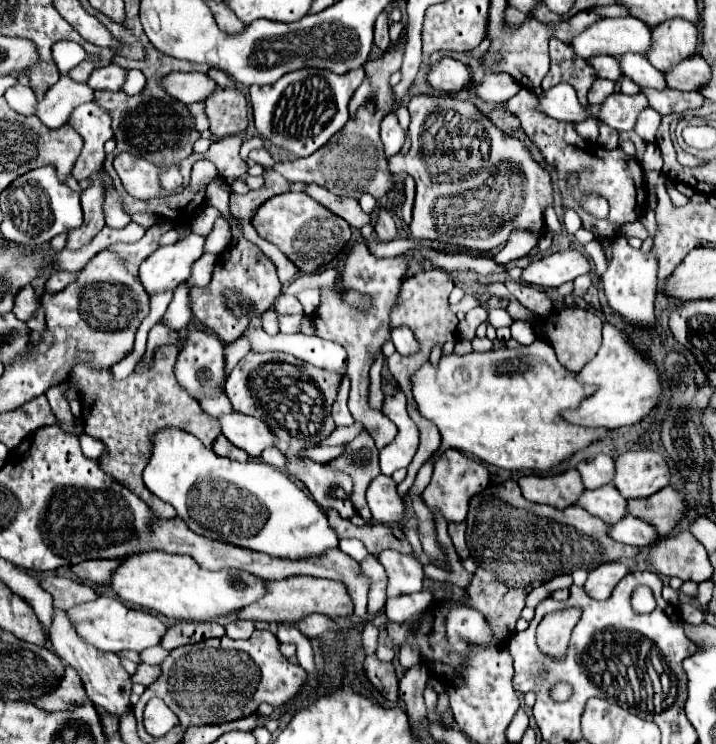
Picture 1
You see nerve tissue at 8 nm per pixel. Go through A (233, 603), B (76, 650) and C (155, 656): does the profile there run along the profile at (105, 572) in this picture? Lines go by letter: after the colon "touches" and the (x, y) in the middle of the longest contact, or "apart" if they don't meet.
A: touches (112, 572)
B: apart
C: apart

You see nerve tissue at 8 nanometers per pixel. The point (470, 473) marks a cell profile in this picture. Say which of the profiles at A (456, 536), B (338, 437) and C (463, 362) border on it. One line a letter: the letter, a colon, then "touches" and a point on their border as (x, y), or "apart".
A: touches (457, 523)
B: apart
C: touches (459, 451)

